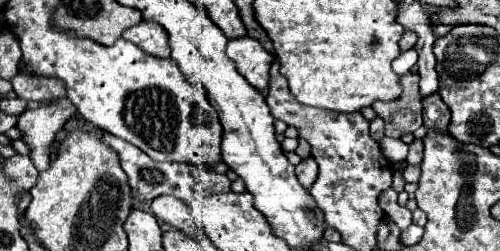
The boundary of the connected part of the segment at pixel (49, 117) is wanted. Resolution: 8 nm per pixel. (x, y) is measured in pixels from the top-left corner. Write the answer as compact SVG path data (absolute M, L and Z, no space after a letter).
M67 98L51 100L49 104L21 114L17 128L23 132L23 140L31 146L29 158L39 172L49 166L49 148L55 140L55 134L63 130L65 122L75 114L77 108Z

